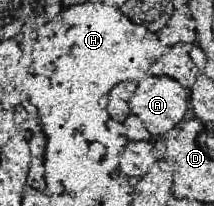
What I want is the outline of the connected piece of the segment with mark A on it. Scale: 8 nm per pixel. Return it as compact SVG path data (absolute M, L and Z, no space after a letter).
M165 76L145 78L131 98L133 114L153 136L163 136L177 126L187 108L187 88Z

